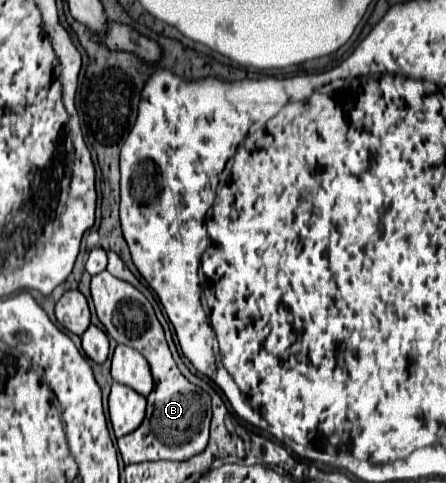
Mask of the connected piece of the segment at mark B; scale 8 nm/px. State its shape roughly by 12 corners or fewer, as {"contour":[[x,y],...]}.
{"contour":[[107,270],[97,318],[147,358],[147,416],[117,440],[123,462],[189,460],[211,398],[179,372],[151,302]]}

